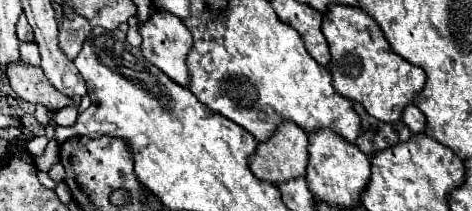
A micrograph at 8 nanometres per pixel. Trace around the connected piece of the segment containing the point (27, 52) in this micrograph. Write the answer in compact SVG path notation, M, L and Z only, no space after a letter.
M22 41L20 43L20 57L26 61L26 63L32 63L32 65L38 65L40 63L40 51L38 51L38 45L36 41Z

